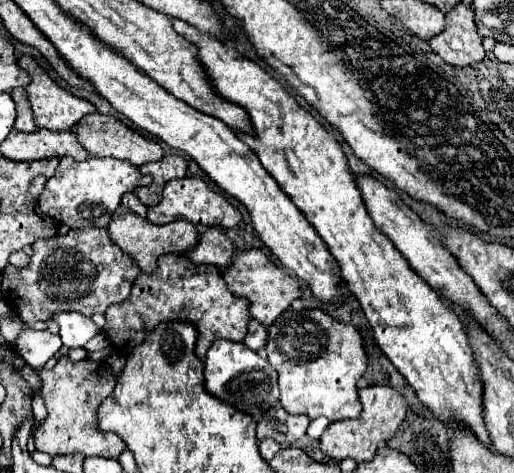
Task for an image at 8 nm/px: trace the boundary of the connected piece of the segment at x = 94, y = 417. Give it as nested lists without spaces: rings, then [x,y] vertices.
[[[60,357],[56,367],[42,369],[42,399],[48,405],[48,417],[40,423],[34,433],[34,445],[38,451],[48,455],[66,455],[66,453],[82,453],[86,457],[118,457],[126,445],[116,433],[102,433],[98,429],[98,405],[112,393],[116,379],[110,375],[104,363],[84,359],[70,361],[68,357]]]

